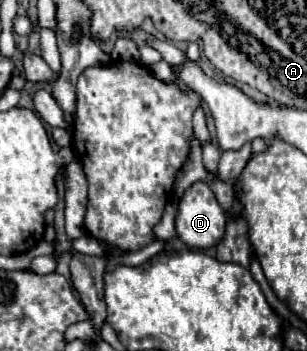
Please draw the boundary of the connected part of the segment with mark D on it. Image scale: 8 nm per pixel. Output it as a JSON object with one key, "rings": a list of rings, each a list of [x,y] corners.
{"rings":[[[205,182],[189,186],[179,202],[177,236],[193,248],[211,248],[223,240],[227,216]]]}

